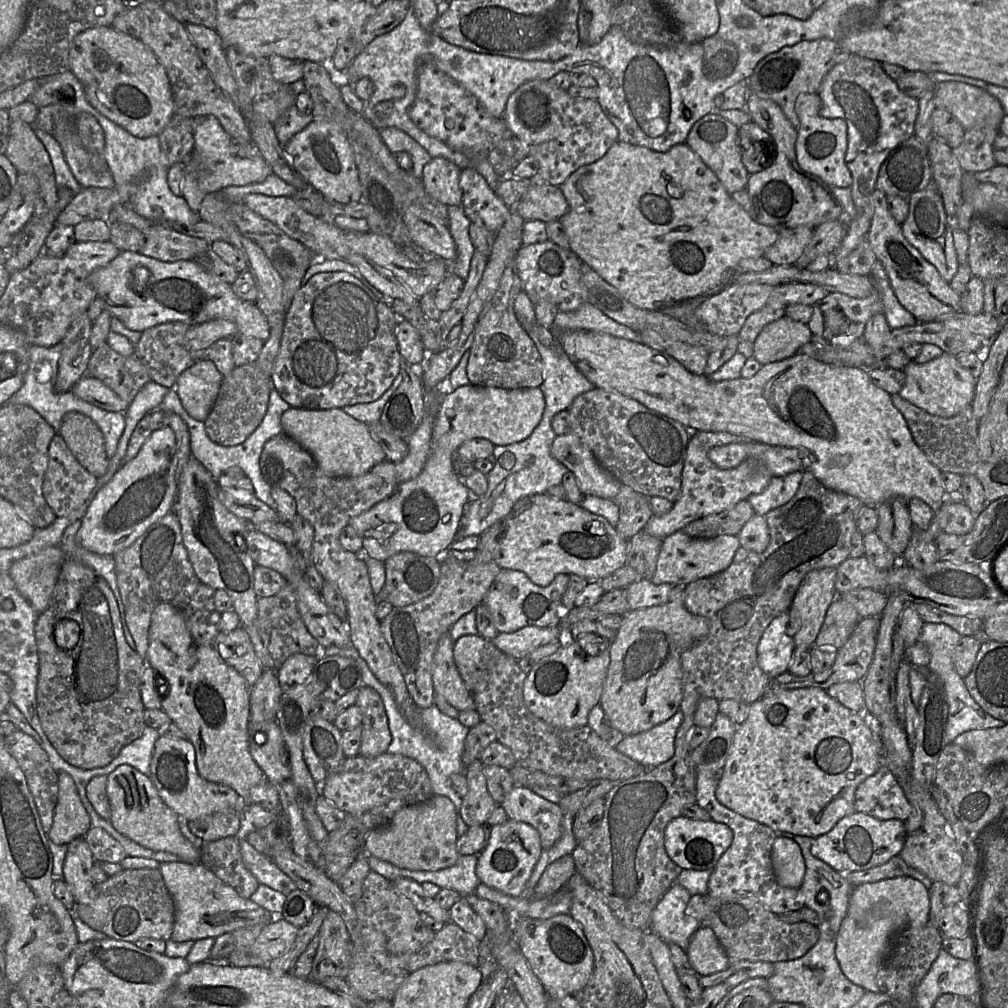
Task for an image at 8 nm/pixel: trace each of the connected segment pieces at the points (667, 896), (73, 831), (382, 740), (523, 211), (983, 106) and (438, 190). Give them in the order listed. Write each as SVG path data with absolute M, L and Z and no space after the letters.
M675 882L664 894L653 911L649 931L665 942L679 945L685 952L691 936L701 927L687 914L691 895L680 883Z
M58 772L57 779L58 799L47 837L56 845L68 845L76 839L84 838L91 828L91 820L72 777L65 772Z
M363 686L359 689L355 705L360 708L363 717L359 754L375 758L386 753L392 737L379 694L374 689Z
M535 182L516 204L515 210L524 221L549 223L560 220L568 212L568 203L560 187Z
M943 81L934 84L937 108L951 113L964 130L999 129L1005 116L1001 103L985 89L963 82Z
M435 157L423 167L421 182L431 197L447 207L461 205L460 170L450 160Z

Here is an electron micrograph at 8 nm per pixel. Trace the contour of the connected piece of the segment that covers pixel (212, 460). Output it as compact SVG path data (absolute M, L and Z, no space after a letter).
M273 388L269 395L266 414L255 431L241 444L235 446L222 446L210 440L205 432L205 426L203 422L198 421L189 415L189 413L183 407L175 389L168 389L169 390L164 396L161 404L158 407L154 408L153 411L149 412L149 414L152 415L156 410L163 410L166 413L175 413L180 416L186 423L189 430L191 455L204 465L204 467L214 477L214 479L218 480L218 478L231 467L241 468L253 485L254 495L260 501L276 511L276 503L271 496L271 486L265 481L261 474L260 457L265 443L269 439L283 433L283 428L281 426L281 416L286 410L291 407L289 403L285 402L281 398L277 390Z

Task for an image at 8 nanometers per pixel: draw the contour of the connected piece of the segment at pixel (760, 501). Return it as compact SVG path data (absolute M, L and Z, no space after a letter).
M795 471L780 477L773 477L768 486L758 494L747 498L755 513L765 516L769 511L790 501L796 494L803 477L803 471Z

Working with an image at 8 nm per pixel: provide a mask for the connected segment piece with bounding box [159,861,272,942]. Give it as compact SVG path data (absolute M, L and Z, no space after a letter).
M162 862L159 865L164 883L175 903L175 921L170 939L175 942L218 936L256 924L271 922L272 913L241 897L235 889L200 863Z

